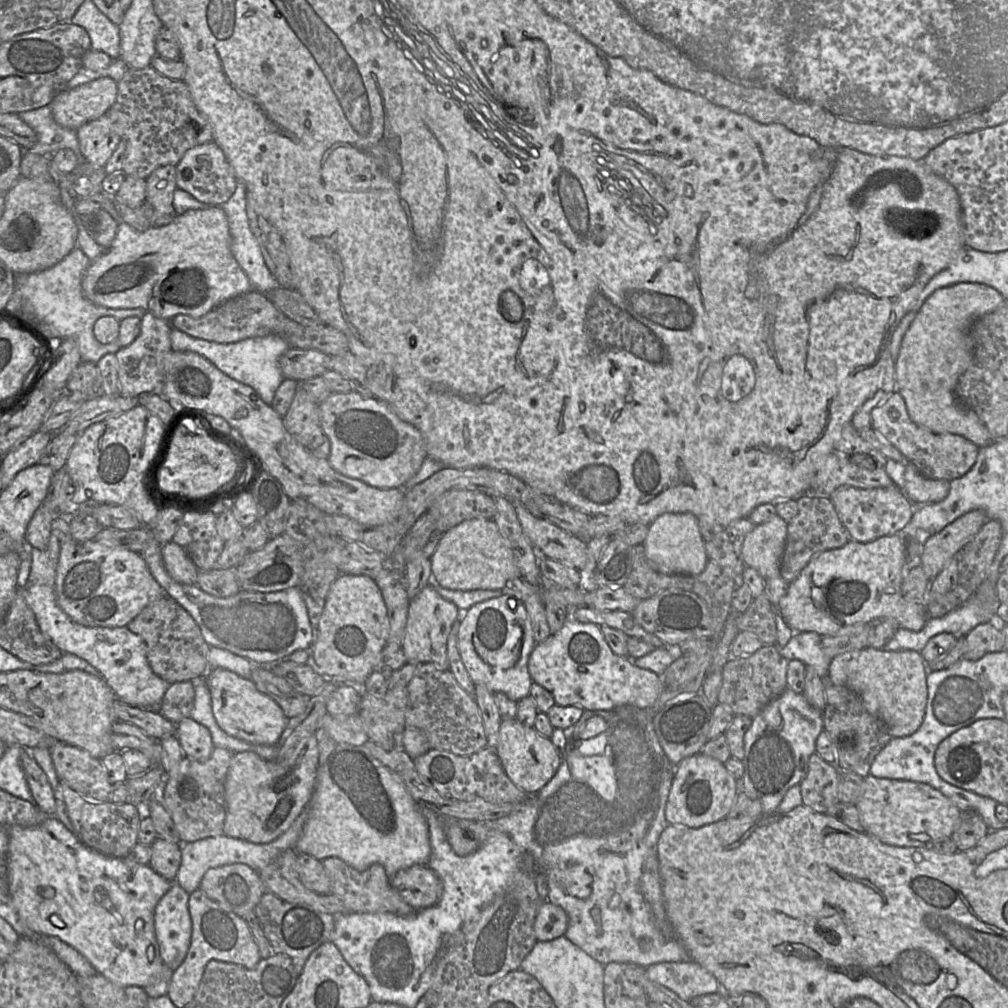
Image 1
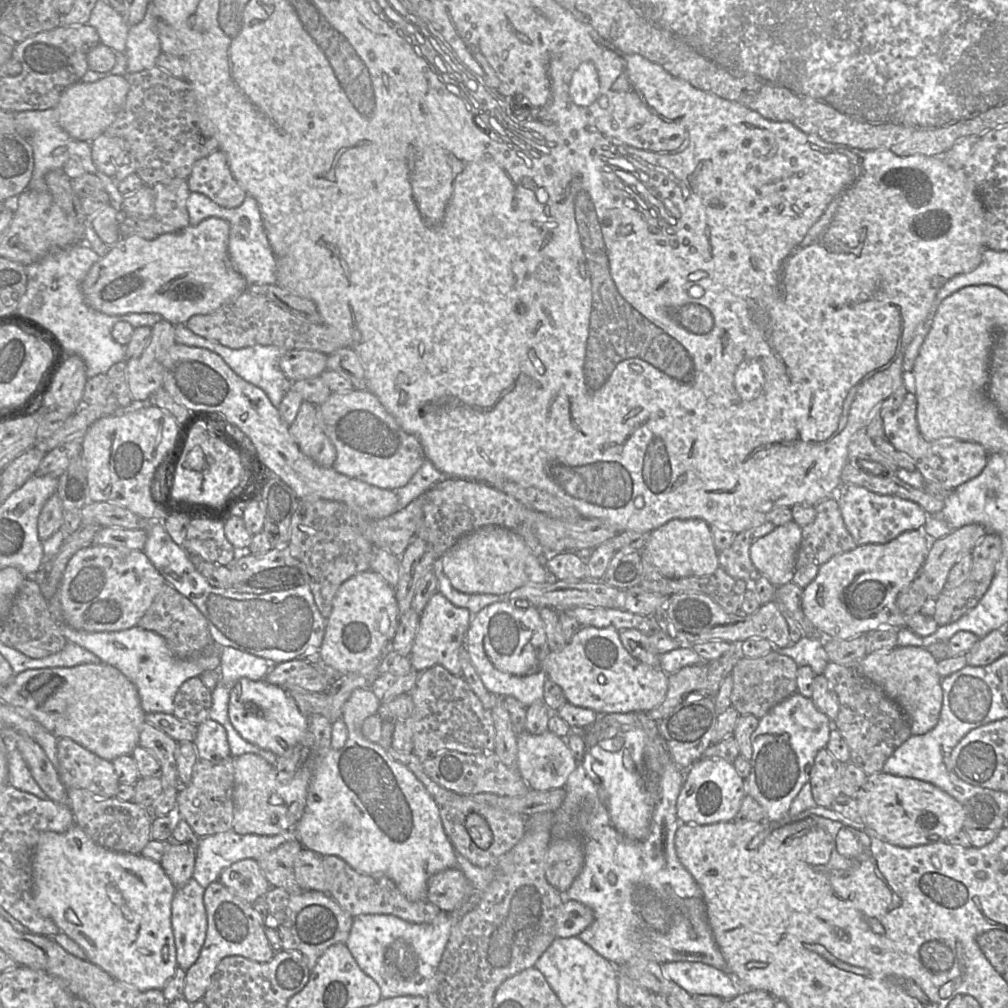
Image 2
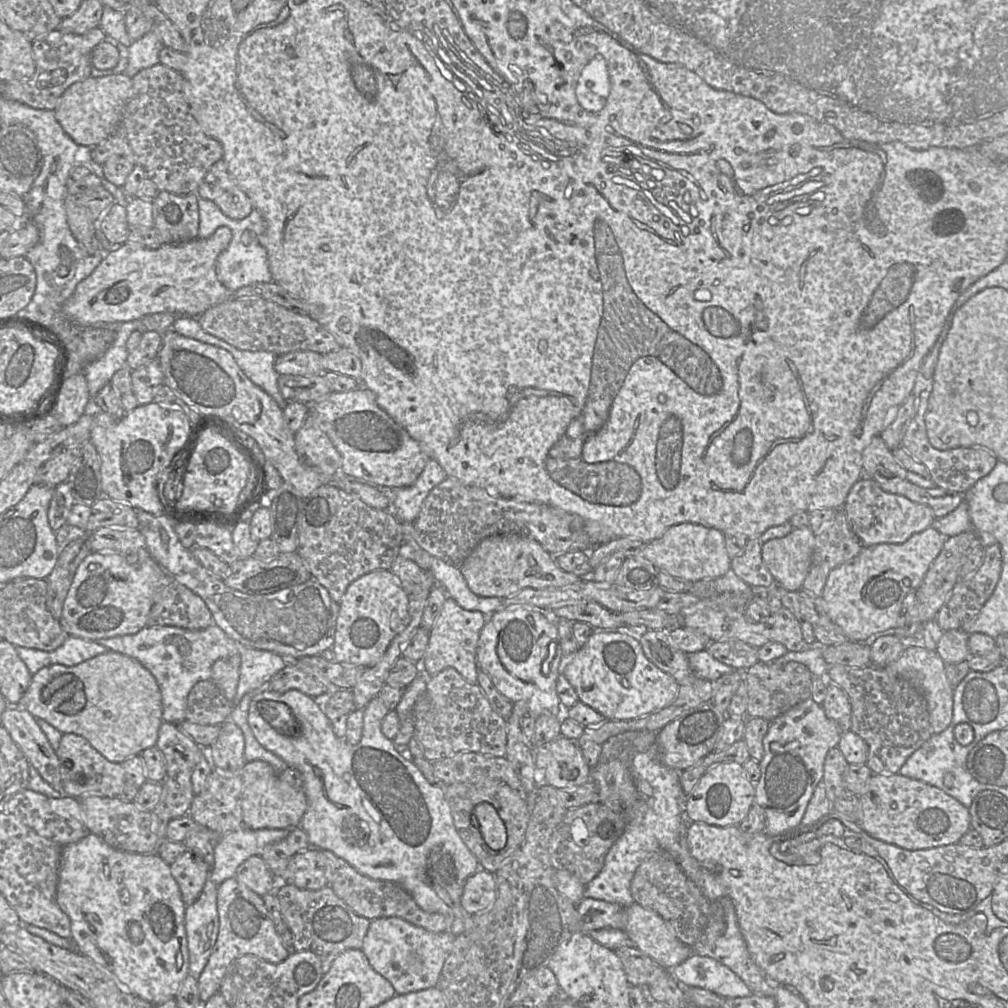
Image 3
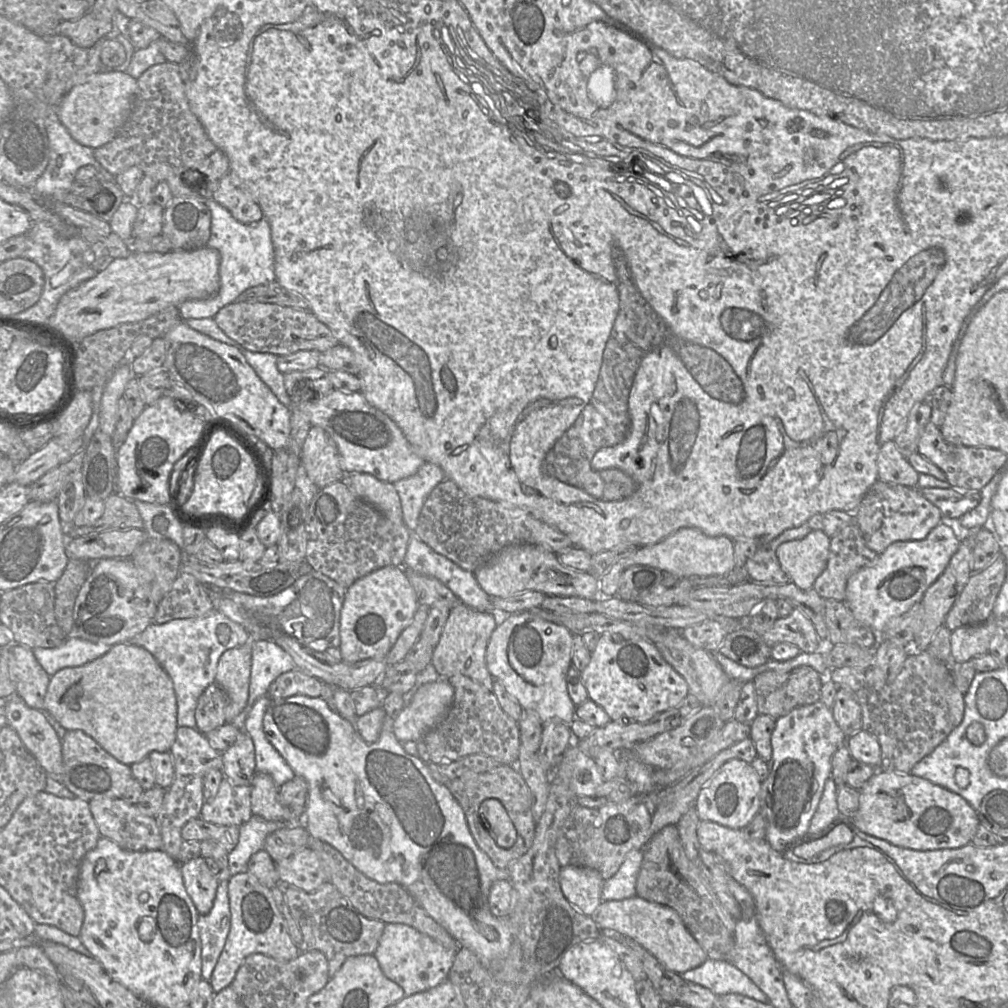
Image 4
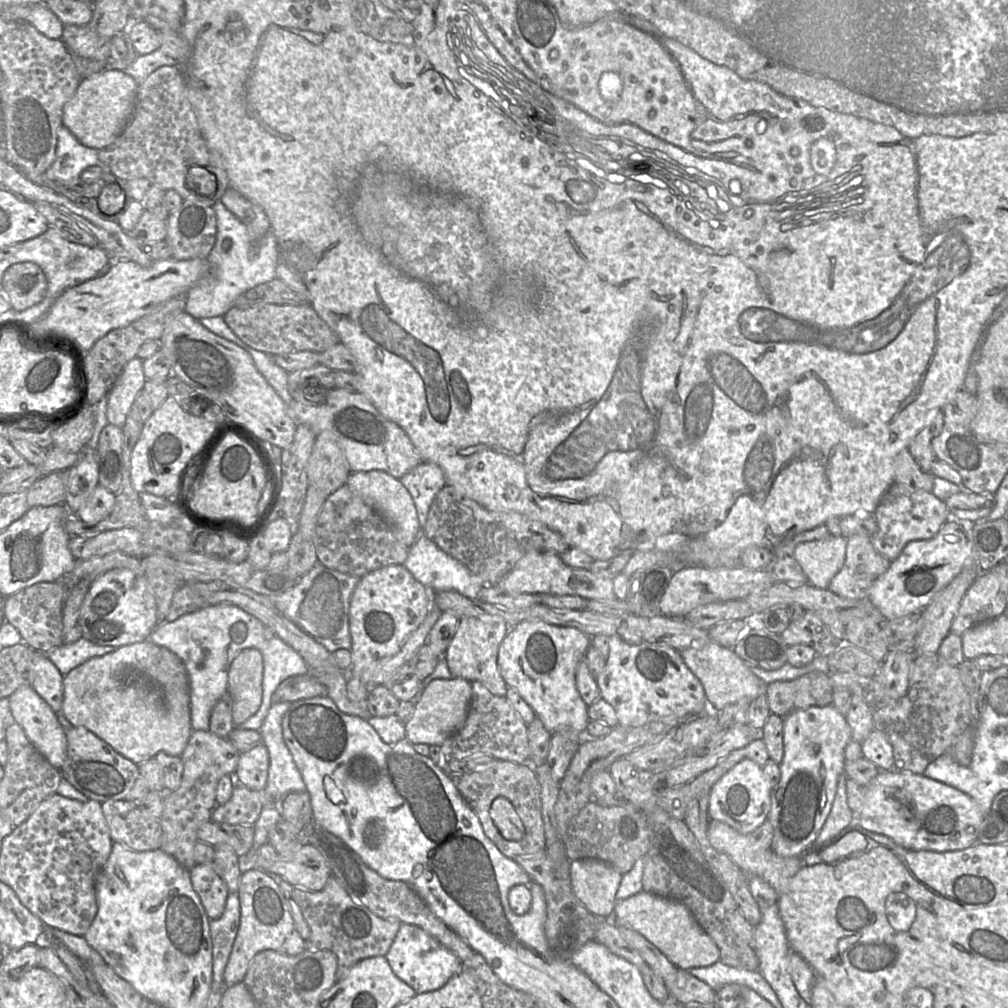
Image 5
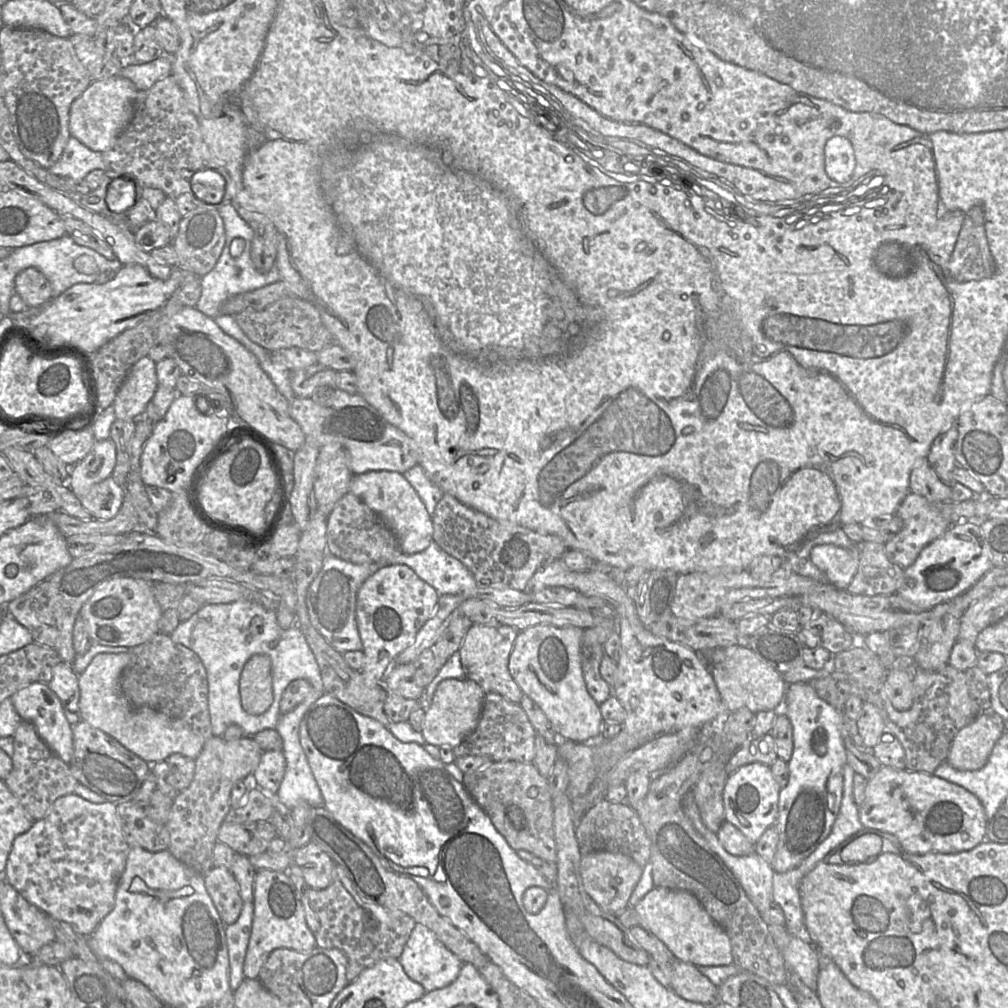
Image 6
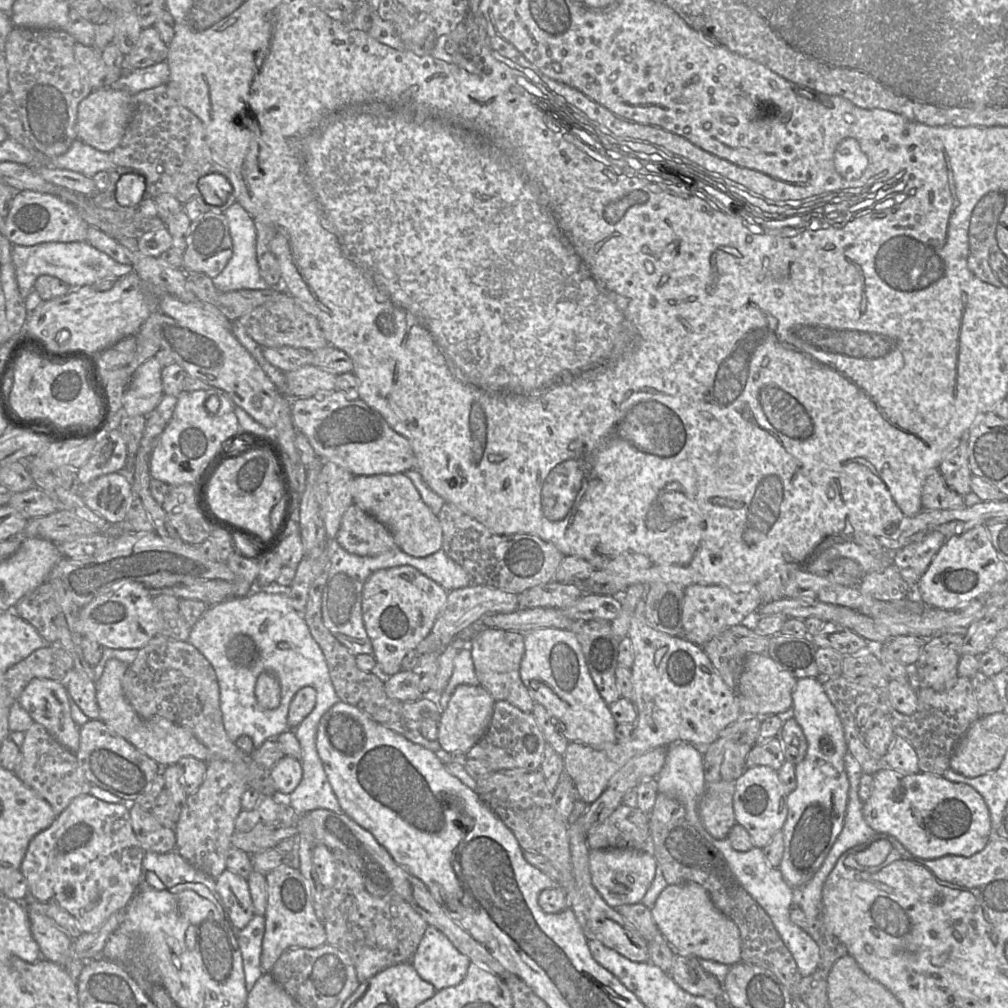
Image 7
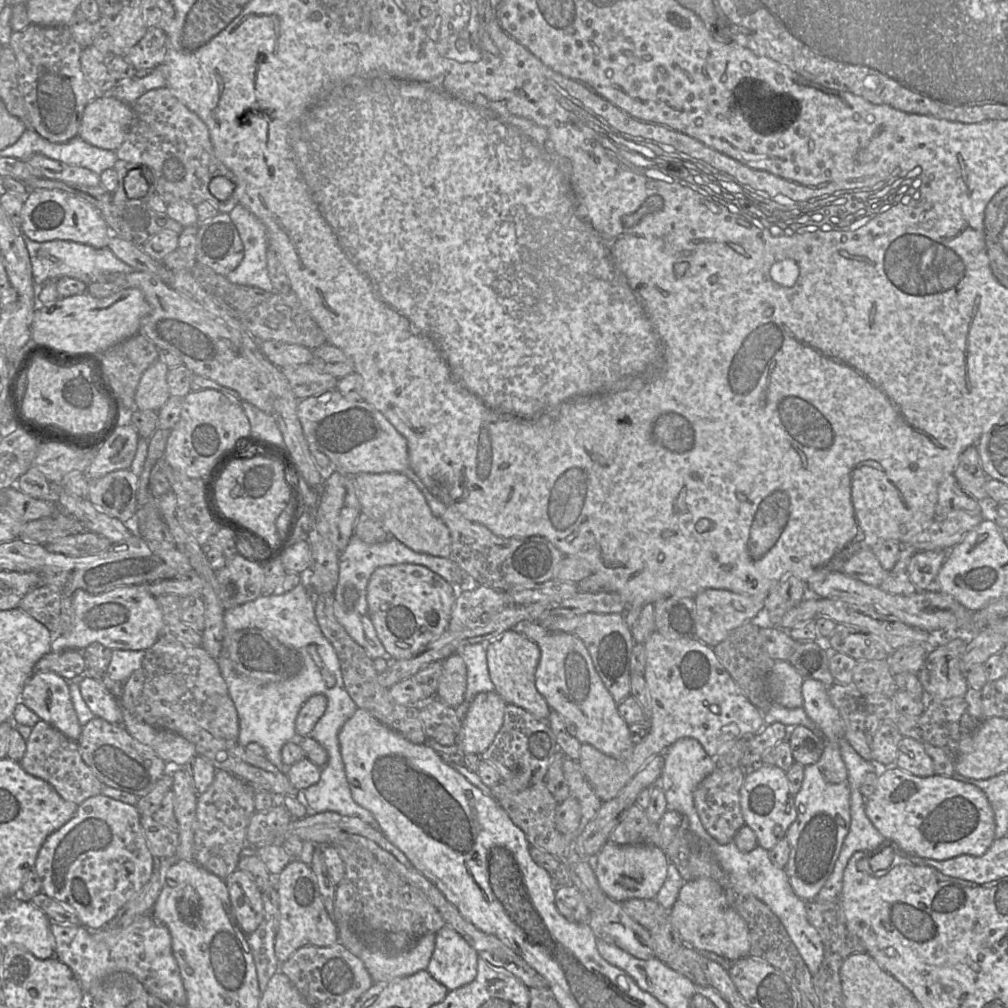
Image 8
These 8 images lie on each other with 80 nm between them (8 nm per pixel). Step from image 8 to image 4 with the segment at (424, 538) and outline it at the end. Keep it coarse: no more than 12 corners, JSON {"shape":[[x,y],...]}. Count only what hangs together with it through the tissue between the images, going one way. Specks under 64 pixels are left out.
{"shape":[[361,472],[342,482],[394,523],[404,523],[393,483]]}

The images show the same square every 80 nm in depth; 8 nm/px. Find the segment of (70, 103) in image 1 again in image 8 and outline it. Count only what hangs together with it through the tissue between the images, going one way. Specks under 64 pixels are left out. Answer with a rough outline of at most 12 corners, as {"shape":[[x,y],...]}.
{"shape":[[103,95],[85,107],[78,137],[116,152],[133,106]]}

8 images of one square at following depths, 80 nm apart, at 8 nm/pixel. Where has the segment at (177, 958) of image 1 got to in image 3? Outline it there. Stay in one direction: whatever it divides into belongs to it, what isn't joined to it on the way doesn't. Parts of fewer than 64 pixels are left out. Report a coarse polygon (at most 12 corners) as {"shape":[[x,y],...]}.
{"shape":[[208,880],[185,909],[189,973],[206,966],[217,939],[217,888]]}

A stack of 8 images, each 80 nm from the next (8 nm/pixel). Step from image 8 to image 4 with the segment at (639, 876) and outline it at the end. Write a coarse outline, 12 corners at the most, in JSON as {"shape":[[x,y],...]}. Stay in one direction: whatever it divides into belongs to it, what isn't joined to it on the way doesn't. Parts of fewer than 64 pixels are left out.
{"shape":[[562,867],[561,890],[585,915],[603,902],[605,879],[595,869]]}

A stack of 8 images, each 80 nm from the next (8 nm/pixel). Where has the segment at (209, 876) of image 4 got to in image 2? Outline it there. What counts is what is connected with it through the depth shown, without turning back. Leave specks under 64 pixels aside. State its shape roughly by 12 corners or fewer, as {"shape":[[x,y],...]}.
{"shape":[[170,841],[159,863],[173,884],[192,879],[194,845]]}

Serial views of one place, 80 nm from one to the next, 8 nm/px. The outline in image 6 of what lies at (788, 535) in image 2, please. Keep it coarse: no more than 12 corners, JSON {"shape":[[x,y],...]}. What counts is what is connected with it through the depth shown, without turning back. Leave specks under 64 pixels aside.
{"shape":[[817,544],[809,560],[845,590],[858,569],[857,548]]}

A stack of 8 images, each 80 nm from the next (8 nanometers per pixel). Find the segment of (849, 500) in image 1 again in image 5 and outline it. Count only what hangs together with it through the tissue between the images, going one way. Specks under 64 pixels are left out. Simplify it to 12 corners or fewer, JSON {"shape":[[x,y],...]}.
{"shape":[[896,482],[873,516],[890,562],[951,517],[932,492]]}

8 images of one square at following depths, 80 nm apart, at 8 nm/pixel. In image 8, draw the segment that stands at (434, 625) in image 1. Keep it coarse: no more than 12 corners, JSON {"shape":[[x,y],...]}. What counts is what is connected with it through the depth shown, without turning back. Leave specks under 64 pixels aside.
{"shape":[[508,630],[487,644],[495,693],[547,720],[537,643]]}

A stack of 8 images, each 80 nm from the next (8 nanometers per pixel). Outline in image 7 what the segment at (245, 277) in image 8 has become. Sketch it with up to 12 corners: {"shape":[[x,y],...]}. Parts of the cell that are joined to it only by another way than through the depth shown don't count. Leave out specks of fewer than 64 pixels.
{"shape":[[237,202],[223,214],[233,254],[212,279],[221,292],[270,288],[259,272],[253,218]]}

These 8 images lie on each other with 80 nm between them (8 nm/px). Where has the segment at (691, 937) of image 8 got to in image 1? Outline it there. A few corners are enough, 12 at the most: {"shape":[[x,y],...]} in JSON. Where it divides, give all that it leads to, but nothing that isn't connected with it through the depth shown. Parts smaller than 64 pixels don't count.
{"shape":[[543,902],[534,921],[537,942],[564,936],[568,916]]}

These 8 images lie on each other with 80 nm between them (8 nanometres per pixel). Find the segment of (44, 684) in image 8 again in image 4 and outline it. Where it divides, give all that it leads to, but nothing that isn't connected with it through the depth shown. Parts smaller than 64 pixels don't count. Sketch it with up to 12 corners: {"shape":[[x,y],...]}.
{"shape":[[14,694],[12,727],[49,777],[61,779],[62,739],[48,714]]}

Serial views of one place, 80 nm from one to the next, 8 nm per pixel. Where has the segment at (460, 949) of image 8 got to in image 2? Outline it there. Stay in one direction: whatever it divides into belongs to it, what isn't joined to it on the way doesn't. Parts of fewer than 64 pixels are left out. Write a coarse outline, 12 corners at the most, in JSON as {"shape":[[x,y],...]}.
{"shape":[[460,917],[353,918],[345,945],[383,999],[426,997]]}

